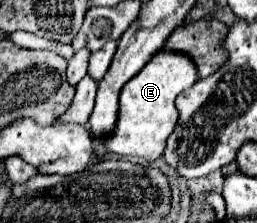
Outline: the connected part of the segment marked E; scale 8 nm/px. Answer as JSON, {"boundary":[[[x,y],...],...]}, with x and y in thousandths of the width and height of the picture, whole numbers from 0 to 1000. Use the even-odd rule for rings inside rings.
{"boundary":[[[685,229],[607,238],[553,300],[553,318],[521,336],[467,408],[451,578],[428,614],[405,614],[412,677],[482,704],[553,704],[568,722],[607,722],[638,686],[646,623],[693,543],[693,489],[677,471],[677,444],[716,399],[747,390],[763,354],[763,300],[732,247]]]}

